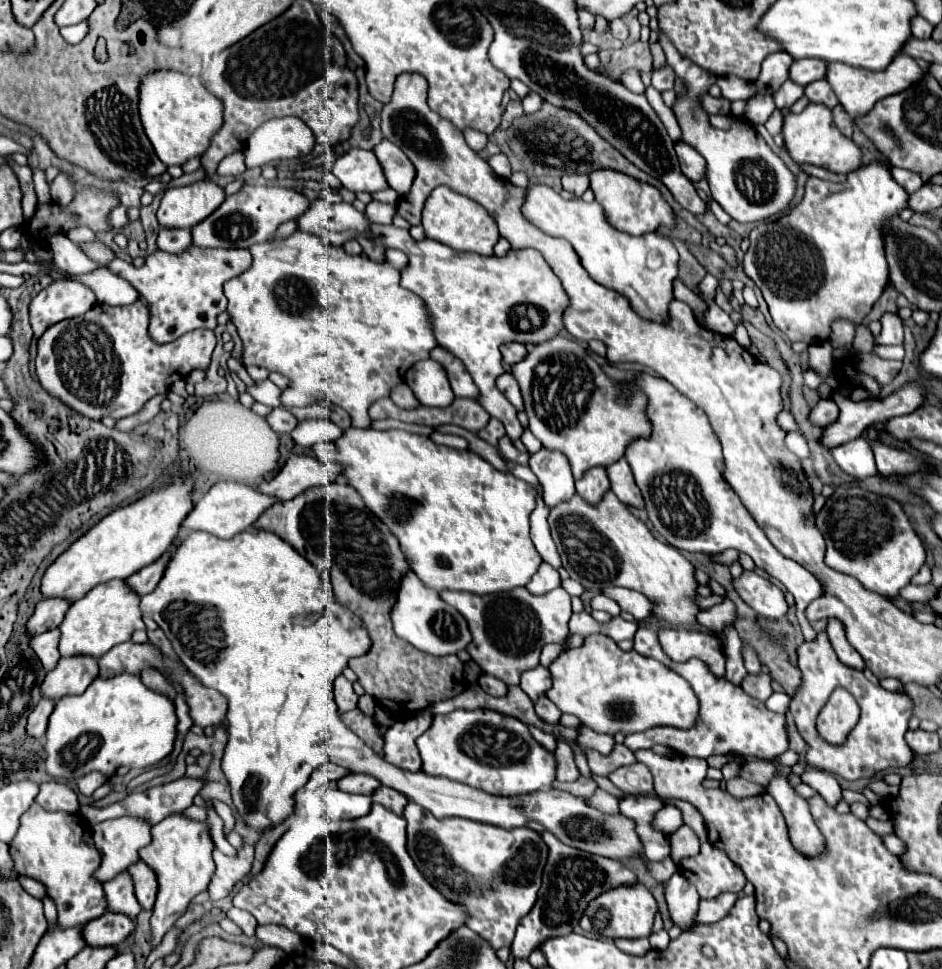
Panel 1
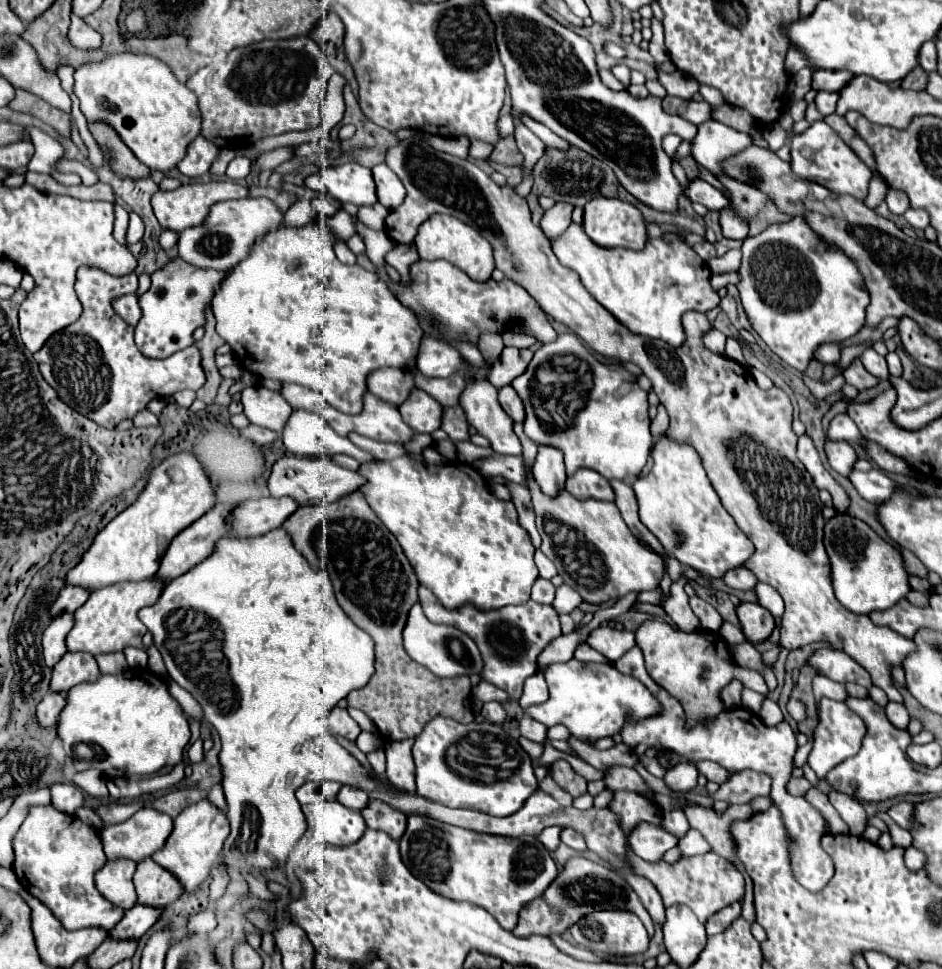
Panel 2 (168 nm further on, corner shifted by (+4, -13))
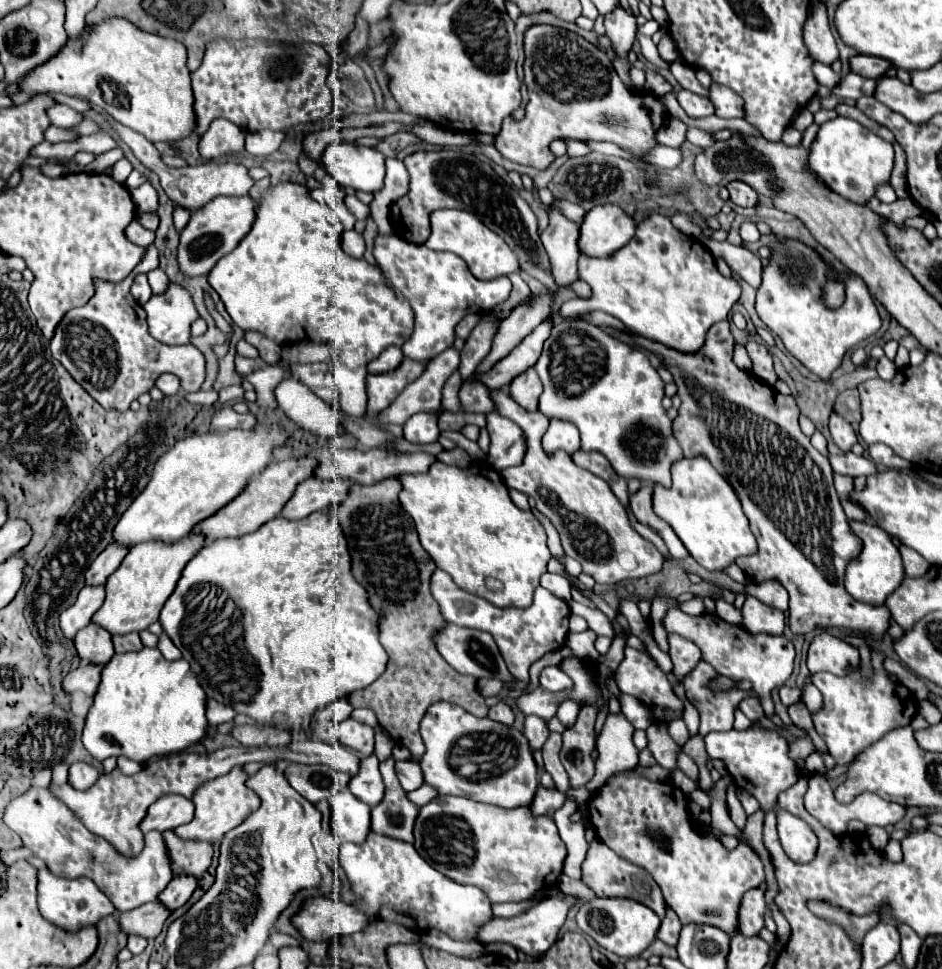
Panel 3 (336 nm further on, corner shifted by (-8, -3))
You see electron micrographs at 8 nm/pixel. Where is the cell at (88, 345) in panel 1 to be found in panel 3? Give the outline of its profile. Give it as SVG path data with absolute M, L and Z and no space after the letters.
M148 247L146 257L134 267L134 271L120 283L96 279L94 297L78 309L66 313L56 327L50 341L52 355L68 369L76 383L80 383L104 409L128 411L130 403L142 393L148 393L162 373L172 373L180 379L184 391L198 391L206 379L206 361L200 349L192 343L170 347L148 333L146 315L140 317L130 295L130 285L136 275L158 268L158 251Z

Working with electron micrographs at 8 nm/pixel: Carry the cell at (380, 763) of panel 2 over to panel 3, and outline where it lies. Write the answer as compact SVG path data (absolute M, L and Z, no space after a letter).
M394 757L380 761L379 770L386 791L384 791L384 799L372 809L372 829L376 833L412 843L414 841L412 829L418 817L418 805L414 805L408 799L406 791L398 781L394 765L396 765Z

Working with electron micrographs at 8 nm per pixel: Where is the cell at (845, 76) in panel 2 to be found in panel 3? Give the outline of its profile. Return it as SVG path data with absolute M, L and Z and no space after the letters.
M866 55L850 57L850 71L858 73L862 77L878 79L888 71L888 67L890 67L890 61L882 61L878 57L866 57Z

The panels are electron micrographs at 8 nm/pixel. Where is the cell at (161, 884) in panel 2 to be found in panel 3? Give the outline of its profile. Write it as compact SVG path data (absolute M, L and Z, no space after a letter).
M166 831L162 833L162 837L168 851L172 875L192 875L196 879L202 879L202 875L212 863L212 847L198 845L198 841L182 841L174 835L174 831Z

